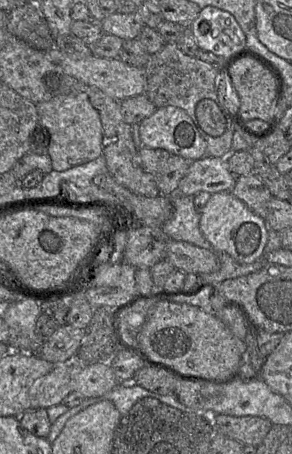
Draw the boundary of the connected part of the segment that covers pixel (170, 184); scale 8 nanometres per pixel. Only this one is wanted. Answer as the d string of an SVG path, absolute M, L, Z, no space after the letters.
M144 146L138 148L137 154L141 168L154 177L160 195L175 195L191 161L164 149Z

